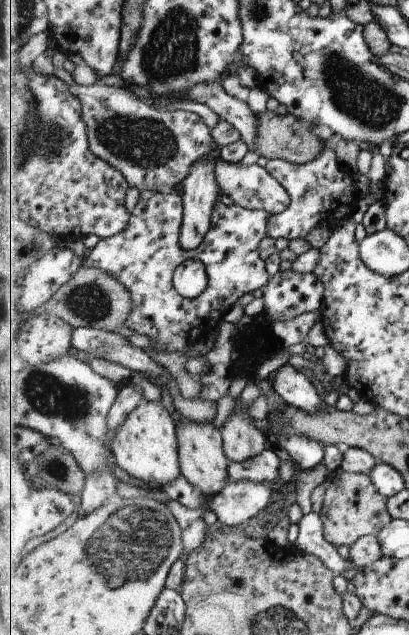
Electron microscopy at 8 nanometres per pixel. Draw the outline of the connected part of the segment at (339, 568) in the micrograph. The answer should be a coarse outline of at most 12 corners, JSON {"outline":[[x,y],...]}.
{"outline":[[318,513],[298,523],[298,544],[318,555],[335,576],[351,575],[355,564],[326,540]]}

